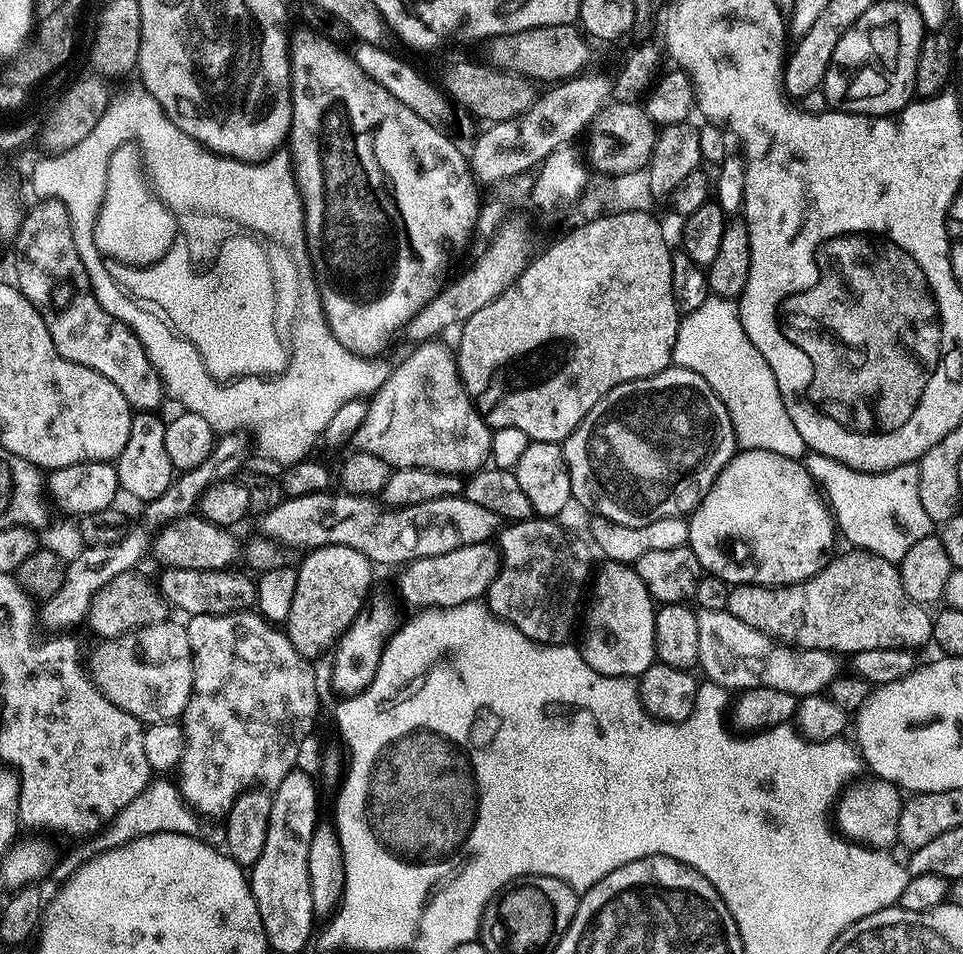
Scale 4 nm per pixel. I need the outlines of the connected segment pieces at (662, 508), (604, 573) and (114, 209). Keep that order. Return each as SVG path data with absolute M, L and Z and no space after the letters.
M670 366L650 378L642 378L634 382L626 382L614 386L614 390L607 392L602 399L582 418L578 427L570 433L568 439L563 441L564 457L566 466L570 470L570 486L572 487L573 501L584 508L589 508L589 513L610 518L610 522L618 522L622 526L646 526L650 522L658 522L658 518L670 518L671 516L687 517L700 504L700 500L710 490L710 486L718 478L718 474L731 462L738 451L734 426L730 422L730 414L726 406L710 390L706 378L694 374L694 370L686 370Z
M610 560L595 569L590 594L591 590L592 601L589 604L587 601L586 611L582 616L582 651L586 662L603 676L643 676L649 666L657 663L657 658L654 642L656 608L642 578L638 578L633 565Z
M135 141L118 146L108 166L105 196L94 226L94 240L102 256L112 262L117 260L120 266L134 268L161 260L170 251L173 239L173 216L167 204L154 194L145 172L144 154L140 151L142 145L143 141Z

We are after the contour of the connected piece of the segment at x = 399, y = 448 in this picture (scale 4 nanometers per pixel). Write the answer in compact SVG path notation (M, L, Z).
M440 342L417 343L416 349L389 371L384 385L367 401L368 413L350 440L359 451L382 458L393 470L434 468L471 474L485 467L494 432L460 381L453 349L436 343Z

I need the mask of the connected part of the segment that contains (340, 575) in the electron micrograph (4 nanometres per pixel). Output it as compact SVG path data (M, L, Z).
M344 545L313 548L305 556L308 557L296 568L297 590L286 621L286 634L298 654L317 658L335 645L358 613L365 611L374 565L358 550Z

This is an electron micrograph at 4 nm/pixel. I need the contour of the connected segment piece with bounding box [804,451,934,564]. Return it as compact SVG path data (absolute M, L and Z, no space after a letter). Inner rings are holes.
M809 451L804 458L804 465L812 479L816 481L826 497L833 517L837 523L839 533L852 544L855 549L878 554L887 561L898 564L905 557L910 546L914 546L919 539L931 535L934 525L932 519L922 507L918 498L918 474L920 467L916 464L902 464L892 467L888 471L864 472L858 471L828 455Z

